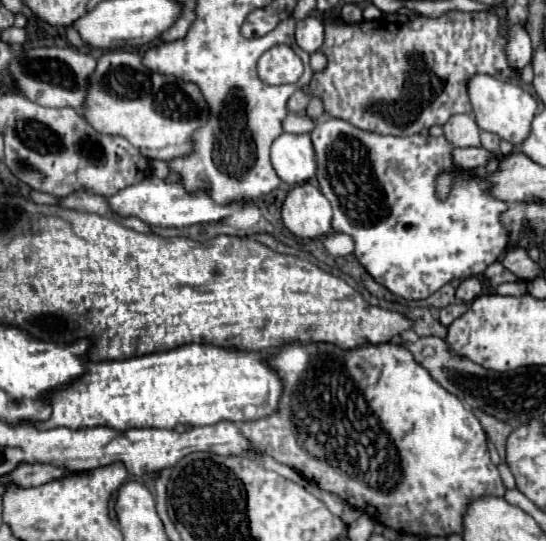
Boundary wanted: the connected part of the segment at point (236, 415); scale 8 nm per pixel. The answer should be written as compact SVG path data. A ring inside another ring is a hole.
M191 343L163 353L151 353L125 361L101 361L87 363L87 373L73 381L65 391L51 397L53 413L43 423L33 423L37 429L87 429L87 427L111 427L127 431L131 427L157 427L175 429L177 425L215 425L219 421L255 421L279 411L279 399L283 395L283 381L279 373L267 365L267 353L225 349L205 343Z

